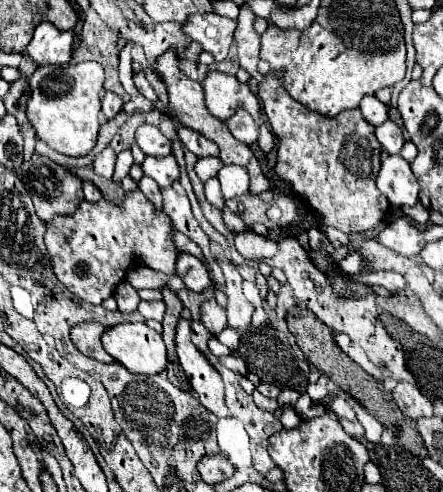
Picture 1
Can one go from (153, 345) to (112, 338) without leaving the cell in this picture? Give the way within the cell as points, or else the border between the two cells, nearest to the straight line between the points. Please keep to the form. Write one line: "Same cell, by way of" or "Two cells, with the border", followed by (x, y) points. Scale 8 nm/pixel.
Same cell, by way of (129, 348)

